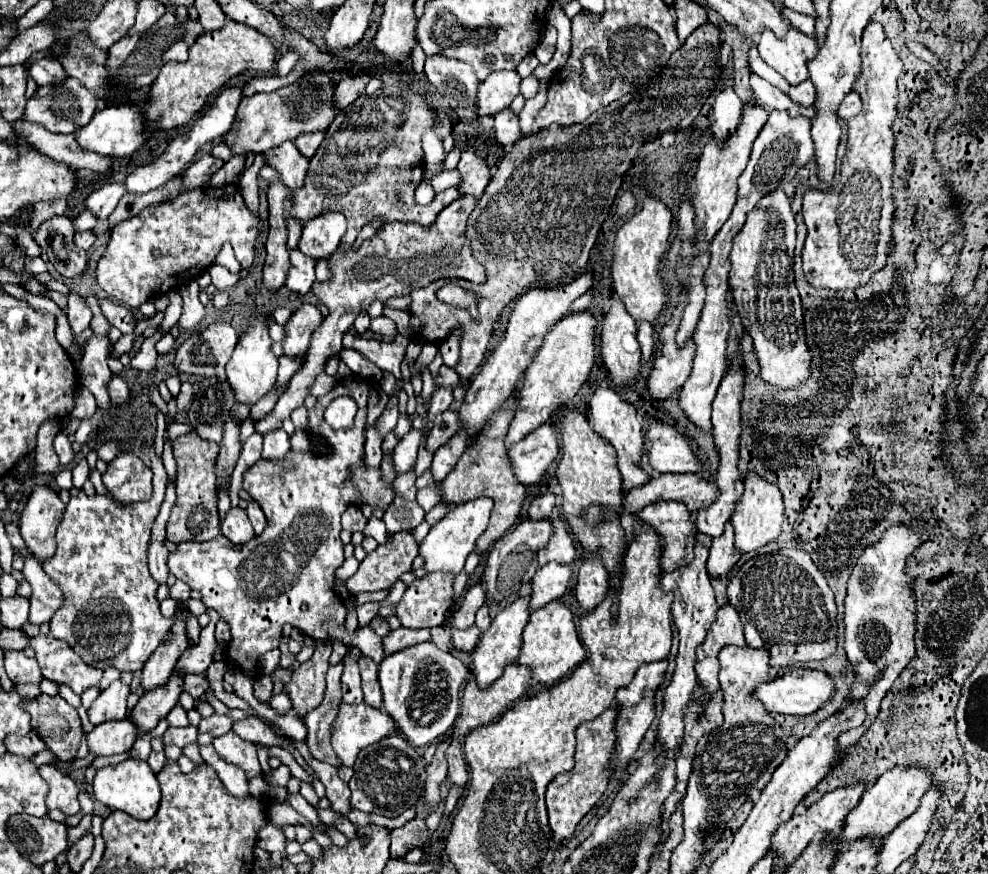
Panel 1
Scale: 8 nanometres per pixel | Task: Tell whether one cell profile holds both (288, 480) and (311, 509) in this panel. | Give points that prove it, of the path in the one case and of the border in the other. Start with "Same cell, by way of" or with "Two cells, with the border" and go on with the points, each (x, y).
Same cell, by way of (297, 498)

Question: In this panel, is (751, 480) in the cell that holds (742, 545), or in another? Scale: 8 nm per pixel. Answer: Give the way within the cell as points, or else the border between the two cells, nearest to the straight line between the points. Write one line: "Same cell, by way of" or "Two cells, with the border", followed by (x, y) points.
Same cell, by way of (747, 499)

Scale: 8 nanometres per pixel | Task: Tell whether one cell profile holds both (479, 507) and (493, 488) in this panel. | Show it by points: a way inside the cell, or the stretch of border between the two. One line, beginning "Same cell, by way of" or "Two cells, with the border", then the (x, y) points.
Two cells, with the border (450, 508), (479, 497), (488, 497), (494, 501), (488, 527), (478, 538), (475, 548)

